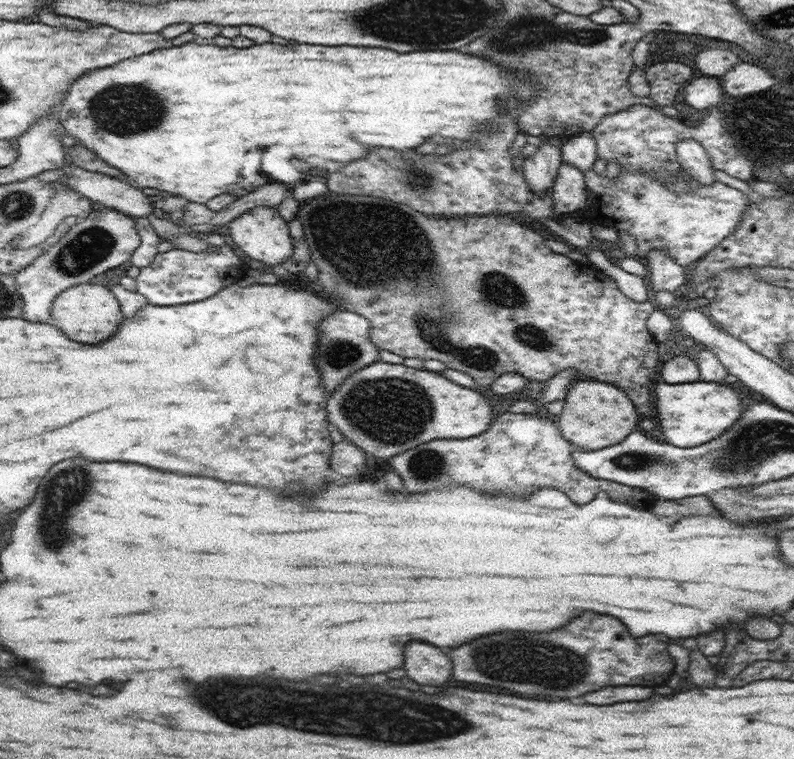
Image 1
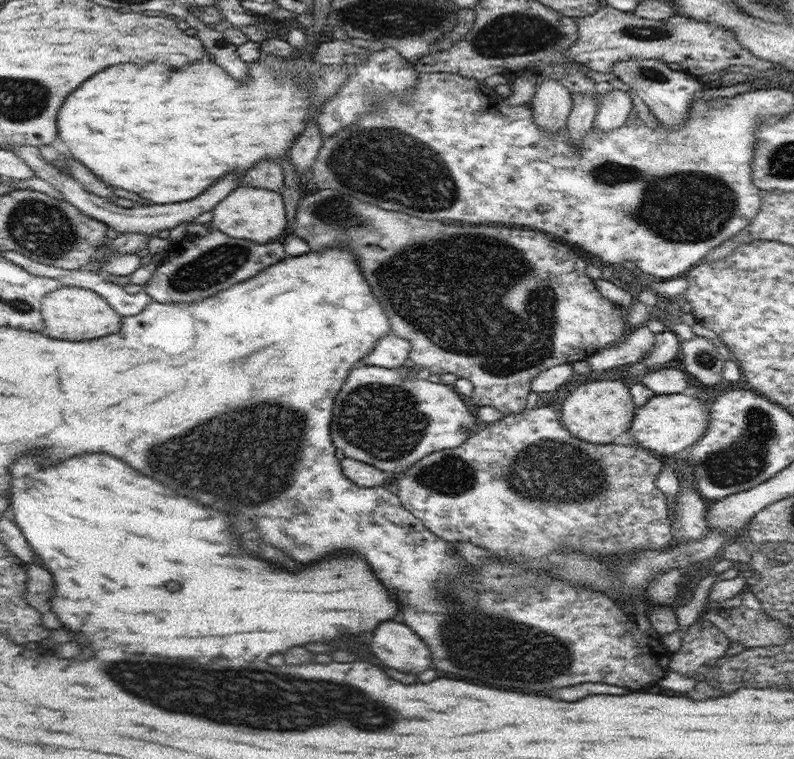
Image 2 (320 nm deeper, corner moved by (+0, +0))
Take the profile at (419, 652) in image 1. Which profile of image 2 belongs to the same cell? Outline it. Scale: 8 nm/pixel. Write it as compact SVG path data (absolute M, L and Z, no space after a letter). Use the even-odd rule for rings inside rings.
M386 620L372 634L372 652L386 666L402 672L422 672L430 668L430 650L404 624Z

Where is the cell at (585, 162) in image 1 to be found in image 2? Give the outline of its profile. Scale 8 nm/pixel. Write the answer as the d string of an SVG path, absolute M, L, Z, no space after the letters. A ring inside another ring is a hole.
M614 89L601 97L593 125L598 134L606 134L623 126L633 109L632 102L632 98L624 90Z

